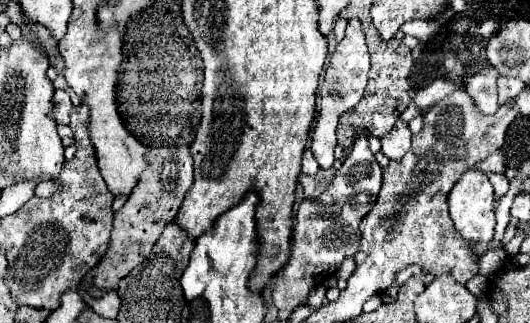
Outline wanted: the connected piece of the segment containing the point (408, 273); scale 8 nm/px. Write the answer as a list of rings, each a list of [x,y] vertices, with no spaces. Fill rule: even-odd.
[[[409,265],[409,267],[405,267],[397,277],[395,277],[395,281],[399,283],[399,285],[403,285],[409,277],[423,277],[425,273],[423,273],[423,269],[421,267],[417,267],[417,265]]]

